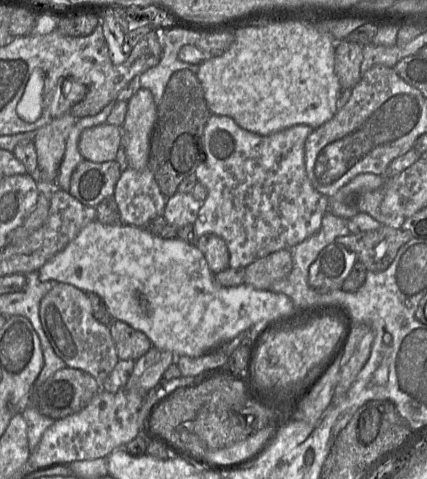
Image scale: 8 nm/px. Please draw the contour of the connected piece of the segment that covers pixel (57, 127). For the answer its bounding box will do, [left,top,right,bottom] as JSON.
[33,112,78,182]

